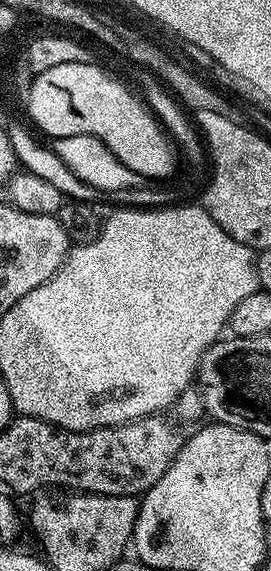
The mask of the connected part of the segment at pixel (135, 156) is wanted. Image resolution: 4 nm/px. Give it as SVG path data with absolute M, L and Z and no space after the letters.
M95 62L57 65L55 69L46 69L46 73L36 75L26 104L29 117L53 140L89 135L104 142L114 157L139 175L141 180L164 181L160 179L166 178L176 167L176 159L172 156L174 147L169 136L136 91L134 93L130 88L123 87L114 76L107 75L102 68L96 66Z

